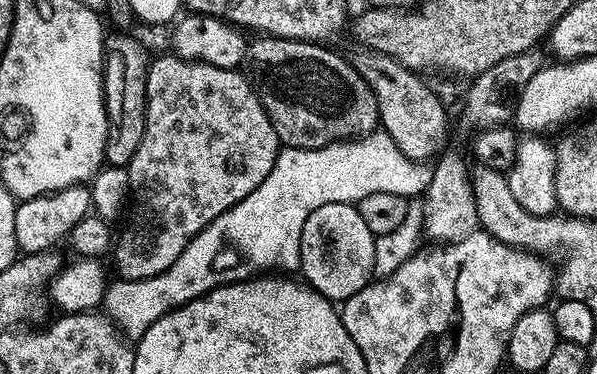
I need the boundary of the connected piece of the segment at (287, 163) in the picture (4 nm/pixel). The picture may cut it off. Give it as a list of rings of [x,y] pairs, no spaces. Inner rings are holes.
[[[382,128],[372,129],[350,140],[322,146],[320,150],[302,150],[292,146],[280,149],[269,176],[265,176],[265,180],[261,180],[261,184],[257,184],[257,188],[253,188],[249,196],[233,204],[233,208],[221,212],[221,216],[217,216],[205,229],[197,232],[197,236],[193,236],[193,240],[185,244],[181,256],[177,256],[177,260],[173,260],[169,268],[148,278],[115,280],[112,286],[110,283],[103,292],[102,309],[107,309],[106,317],[114,323],[115,329],[124,339],[137,340],[145,336],[147,329],[169,311],[203,294],[208,294],[218,286],[226,286],[227,283],[236,281],[240,277],[239,266],[275,265],[280,266],[283,269],[280,271],[283,272],[298,271],[301,232],[305,220],[309,220],[314,210],[334,202],[357,204],[373,192],[393,192],[403,199],[414,199],[430,188],[432,182],[432,167],[422,166],[419,162],[422,161],[416,160],[407,151],[397,148],[395,141]]]

